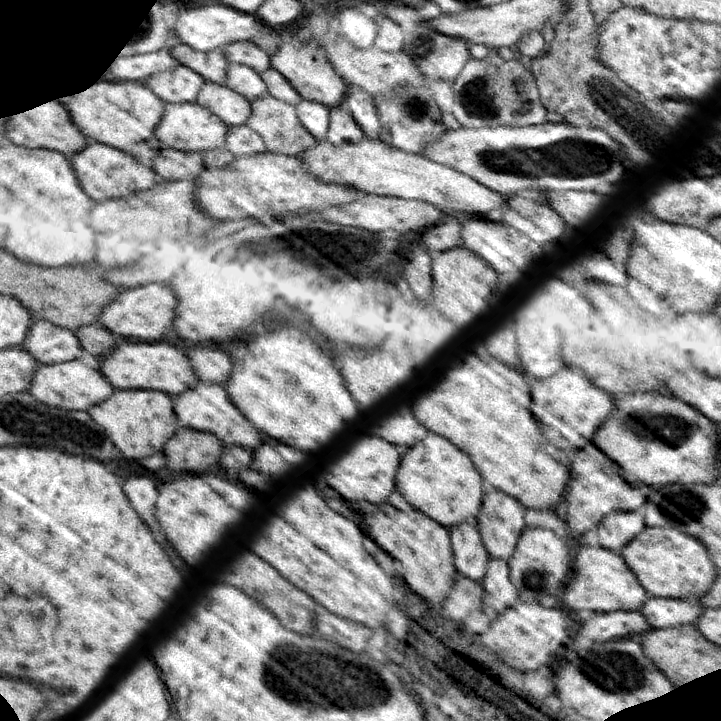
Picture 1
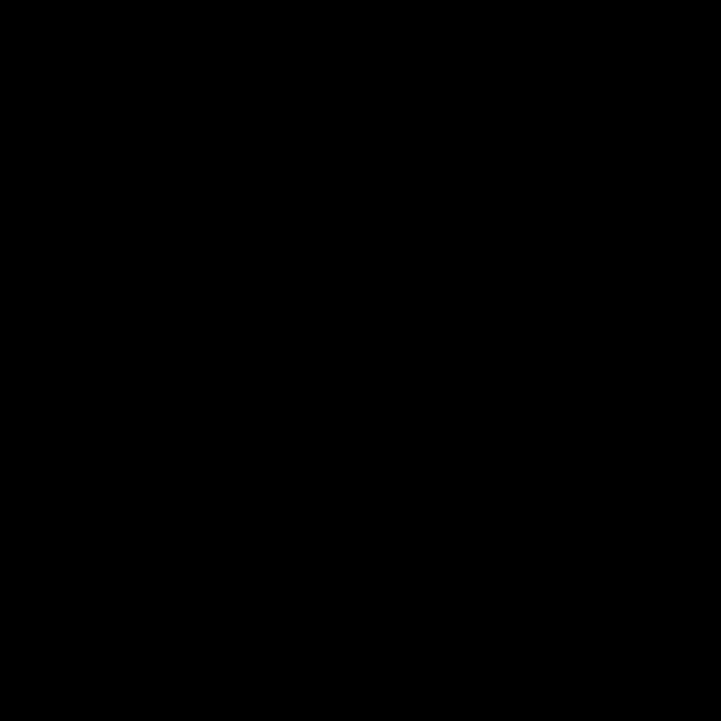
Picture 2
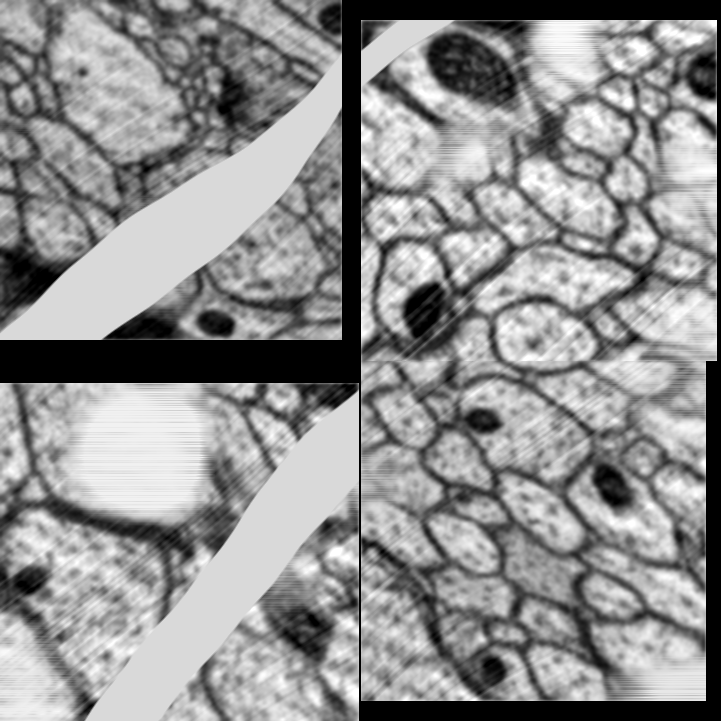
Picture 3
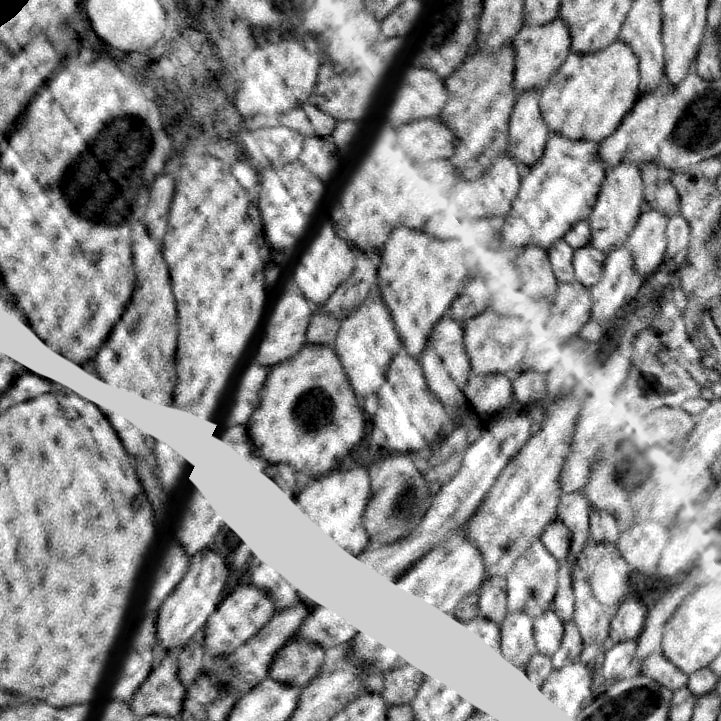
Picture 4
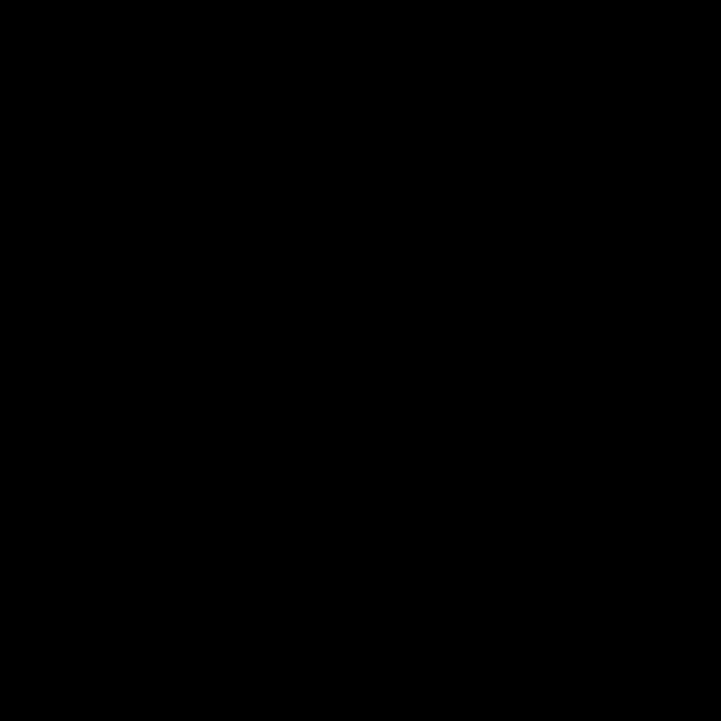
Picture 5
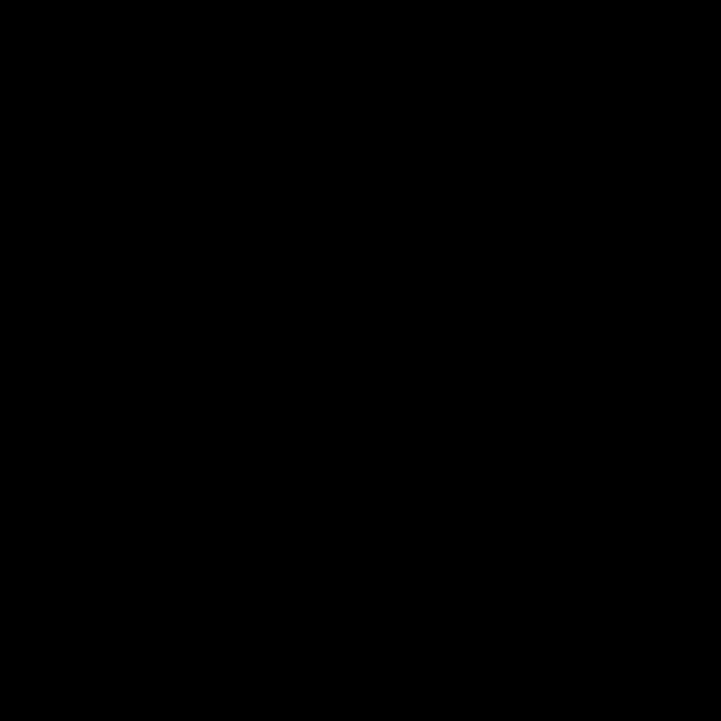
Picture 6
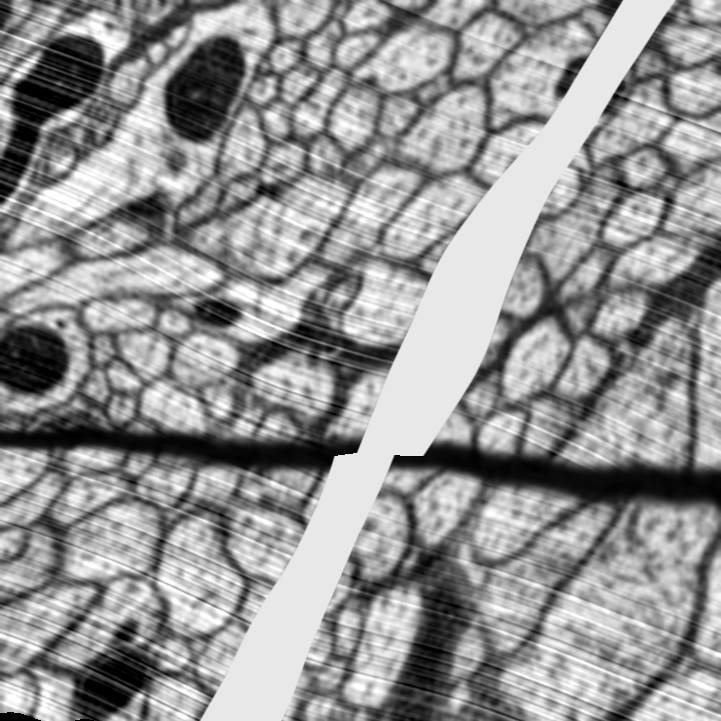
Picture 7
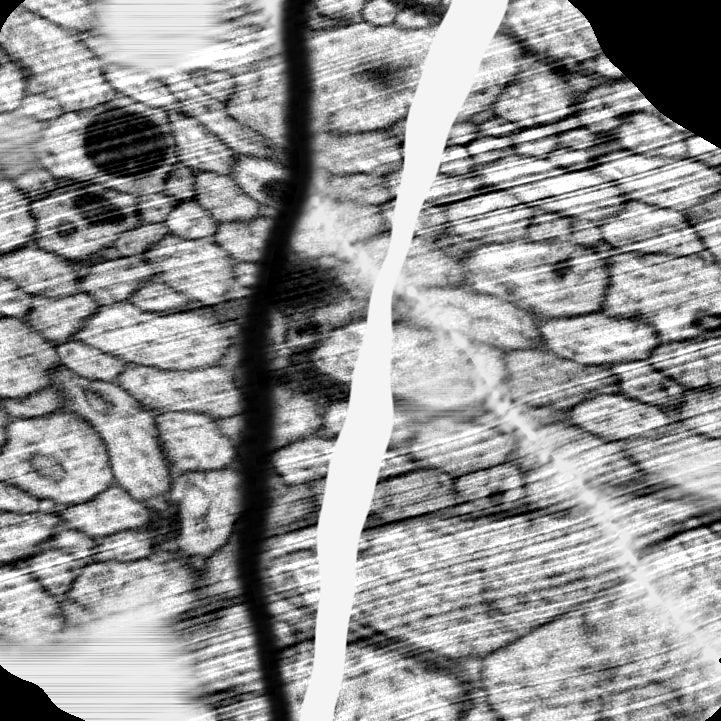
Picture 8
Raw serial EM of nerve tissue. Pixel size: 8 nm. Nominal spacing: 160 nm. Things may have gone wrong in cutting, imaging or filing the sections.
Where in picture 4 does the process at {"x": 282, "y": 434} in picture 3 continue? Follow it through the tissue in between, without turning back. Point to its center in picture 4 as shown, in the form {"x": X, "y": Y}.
{"x": 198, "y": 514}

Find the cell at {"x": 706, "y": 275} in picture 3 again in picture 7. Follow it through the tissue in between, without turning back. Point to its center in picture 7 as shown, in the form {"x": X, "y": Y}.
{"x": 8, "y": 545}

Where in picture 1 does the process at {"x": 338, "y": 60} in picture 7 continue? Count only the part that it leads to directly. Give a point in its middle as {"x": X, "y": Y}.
{"x": 177, "y": 85}

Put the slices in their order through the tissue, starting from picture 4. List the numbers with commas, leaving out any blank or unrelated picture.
4, 1, 7, 8, 3

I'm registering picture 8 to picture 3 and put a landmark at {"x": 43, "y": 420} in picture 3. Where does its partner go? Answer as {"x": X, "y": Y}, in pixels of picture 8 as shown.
{"x": 535, "y": 619}

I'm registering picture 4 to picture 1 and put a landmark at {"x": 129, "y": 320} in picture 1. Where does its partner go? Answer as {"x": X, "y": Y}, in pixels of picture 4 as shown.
{"x": 234, "y": 605}

